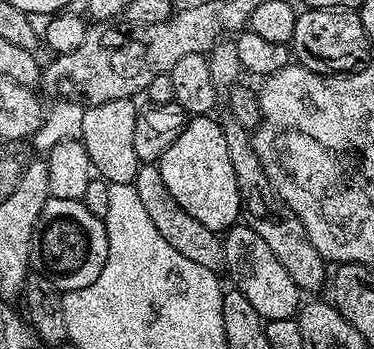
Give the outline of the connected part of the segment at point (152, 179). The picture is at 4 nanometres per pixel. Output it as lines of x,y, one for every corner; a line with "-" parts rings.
140,165
133,185
141,204
145,207
145,212
149,215
149,220
153,220
157,232
161,232
161,236
165,236
165,240
169,240
169,244
173,244
173,248
181,252
181,256
193,260
193,264
201,264
216,272
224,269
222,237
216,231
205,228
201,220
193,220
193,216
189,216
189,212
185,212
185,208
177,204
176,198
171,195
168,186
165,185
165,180
161,180
158,165

